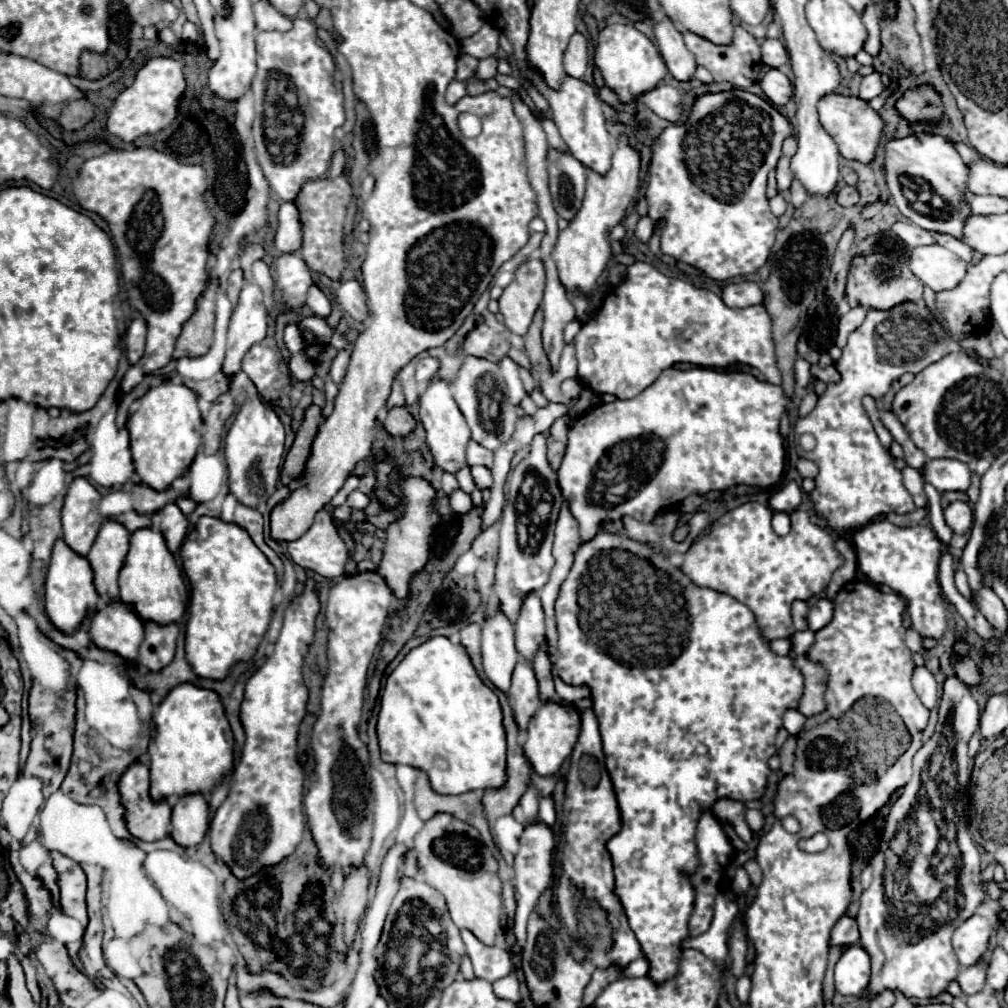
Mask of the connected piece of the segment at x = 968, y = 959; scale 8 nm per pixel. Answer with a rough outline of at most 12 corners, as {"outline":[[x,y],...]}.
{"outline":[[969,917],[955,929],[953,947],[963,967],[987,949],[989,919]]}

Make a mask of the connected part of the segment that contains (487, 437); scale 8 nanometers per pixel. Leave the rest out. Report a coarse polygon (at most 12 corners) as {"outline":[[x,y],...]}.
{"outline":[[465,357],[451,387],[477,443],[495,451],[517,409],[493,361]]}

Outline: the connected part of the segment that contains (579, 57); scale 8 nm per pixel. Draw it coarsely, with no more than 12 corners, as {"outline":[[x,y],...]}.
{"outline":[[575,33],[567,45],[565,73],[581,79],[587,71],[587,39]]}

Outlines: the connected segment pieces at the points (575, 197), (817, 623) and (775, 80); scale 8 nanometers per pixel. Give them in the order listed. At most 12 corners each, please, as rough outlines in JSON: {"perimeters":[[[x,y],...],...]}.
{"perimeters":[[[549,149],[549,189],[559,217],[571,221],[585,193],[585,167]],[[821,597],[807,614],[808,629],[822,629],[831,621],[833,603]],[[769,69],[761,89],[771,103],[783,107],[793,87],[779,69]]]}

